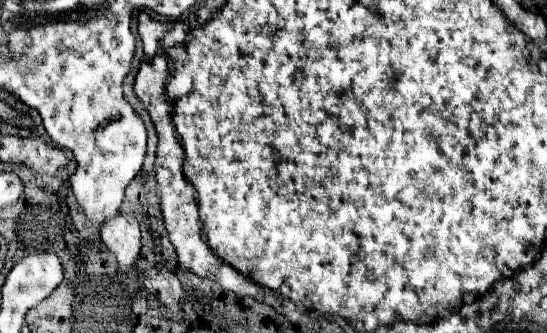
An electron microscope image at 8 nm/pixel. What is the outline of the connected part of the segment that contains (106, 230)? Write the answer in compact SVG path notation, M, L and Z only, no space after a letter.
M117 214L113 220L107 220L105 224L101 224L101 240L117 256L119 270L125 272L129 266L135 264L139 250L141 250L141 228L139 228L137 216L135 214Z

